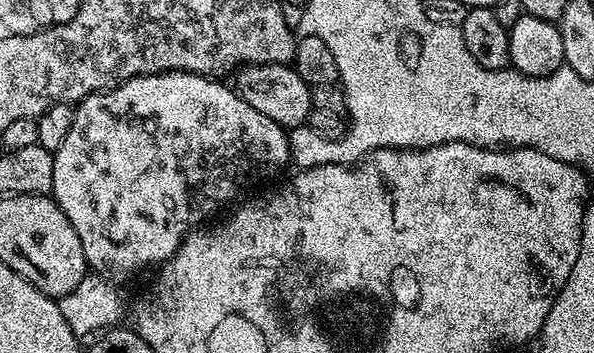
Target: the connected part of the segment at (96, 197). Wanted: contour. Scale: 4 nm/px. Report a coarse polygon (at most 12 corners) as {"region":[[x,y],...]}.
{"region":[[231,85],[83,98],[50,194],[93,271],[174,256],[289,168]]}

